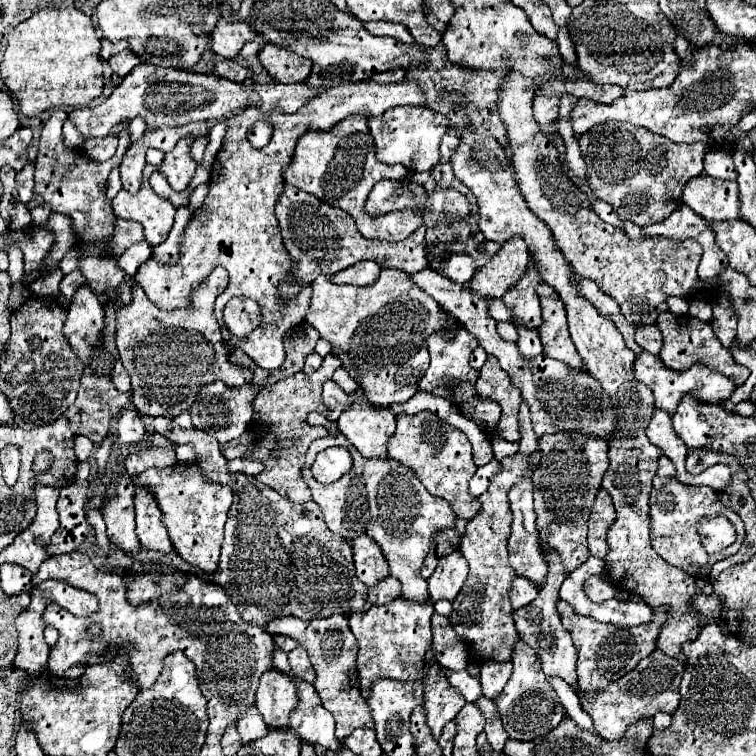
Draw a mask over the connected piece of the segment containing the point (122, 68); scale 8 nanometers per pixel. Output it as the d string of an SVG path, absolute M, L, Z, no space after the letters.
M123 50L123 52L115 54L115 56L109 60L109 66L113 68L115 74L119 74L119 76L127 76L139 62L141 62L141 60L139 60L137 54L133 54L131 50Z

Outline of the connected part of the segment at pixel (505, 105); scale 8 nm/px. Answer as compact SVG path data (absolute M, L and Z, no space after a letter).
M511 70L511 72L505 72L501 88L499 88L497 106L499 106L499 112L501 112L501 120L507 128L511 162L513 162L513 168L515 168L515 180L517 180L517 186L521 190L521 196L525 198L531 212L535 212L551 228L557 248L569 260L569 264L573 266L577 276L595 280L605 294L609 294L611 298L617 300L623 316L629 322L653 324L657 320L657 314L667 310L667 296L681 296L681 298L691 296L691 290L697 282L697 266L699 266L699 260L701 260L701 246L693 238L673 240L673 238L655 236L655 238L631 240L631 238L627 238L627 234L623 234L623 230L613 228L611 224L603 222L593 212L587 194L583 190L579 190L573 184L573 180L563 172L561 162L559 162L559 152L555 148L553 138L549 134L545 134L533 118L531 102L535 98L535 90L539 86L543 86L545 82L551 82L551 80L553 80L553 74L547 74L547 76L541 76L541 78L527 78L523 74Z

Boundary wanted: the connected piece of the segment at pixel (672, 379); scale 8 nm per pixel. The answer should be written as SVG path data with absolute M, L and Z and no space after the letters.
M641 352L635 360L635 378L639 378L645 386L649 386L653 390L653 396L655 396L655 406L673 414L681 396L685 394L693 394L695 398L699 398L701 402L711 402L711 404L717 404L721 400L729 400L735 392L735 382L731 382L731 378L711 370L709 366L703 366L701 362L695 362L695 366L683 370L683 372L675 372L667 366L663 366L661 358L655 356L655 354L647 354L647 352Z

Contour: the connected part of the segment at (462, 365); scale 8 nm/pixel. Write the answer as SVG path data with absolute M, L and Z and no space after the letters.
M449 326L449 330L431 334L431 338L427 338L427 344L429 344L429 354L431 354L431 364L419 382L419 390L433 392L437 396L451 400L455 406L459 406L459 410L465 416L493 428L499 422L501 408L495 402L489 402L485 398L475 398L473 384L475 384L479 372L469 366L469 356L479 346L479 342L475 342L475 338L471 338L471 334L467 334L467 330L463 326Z

